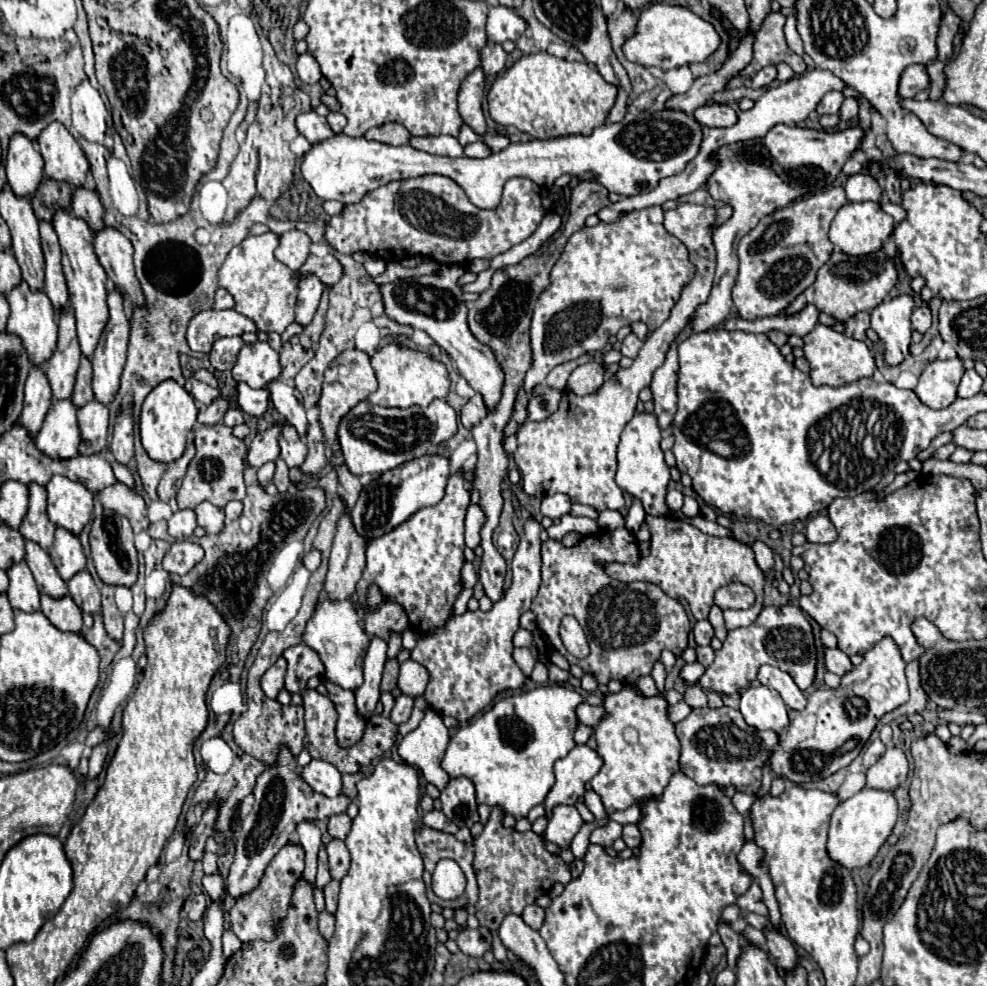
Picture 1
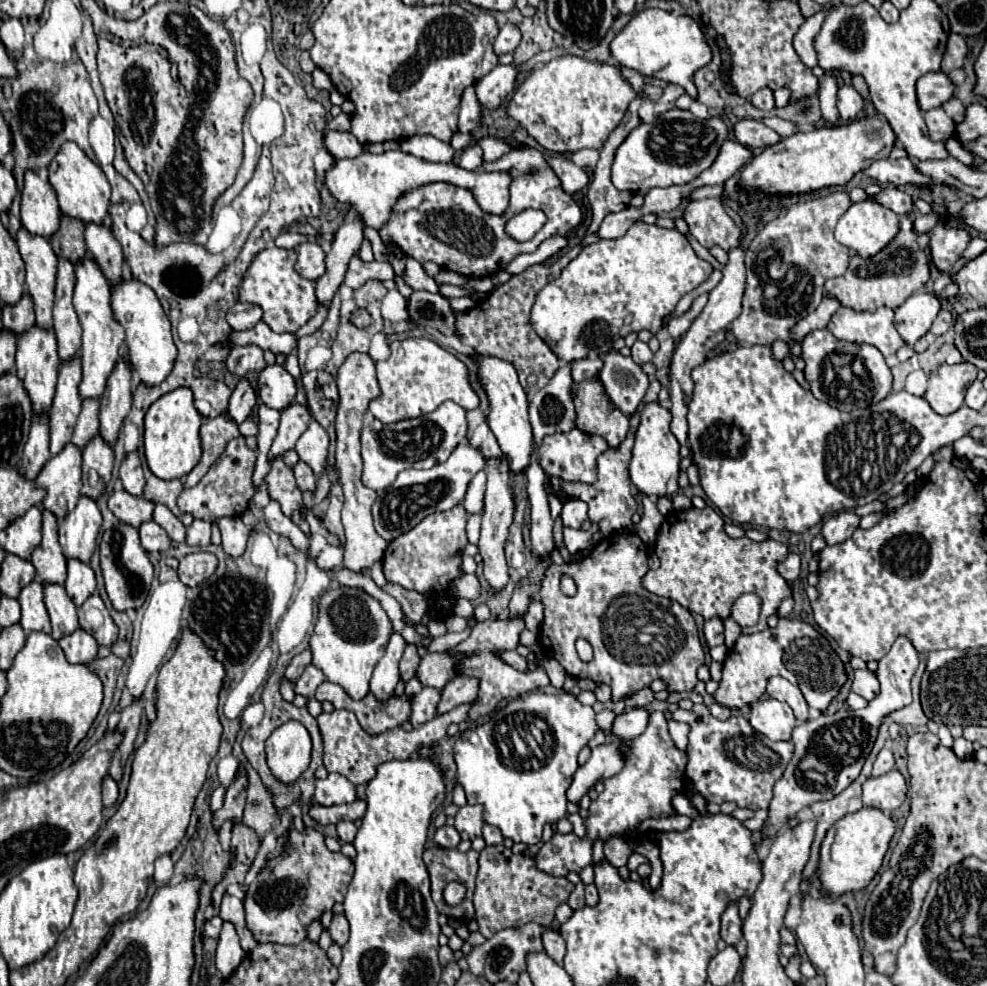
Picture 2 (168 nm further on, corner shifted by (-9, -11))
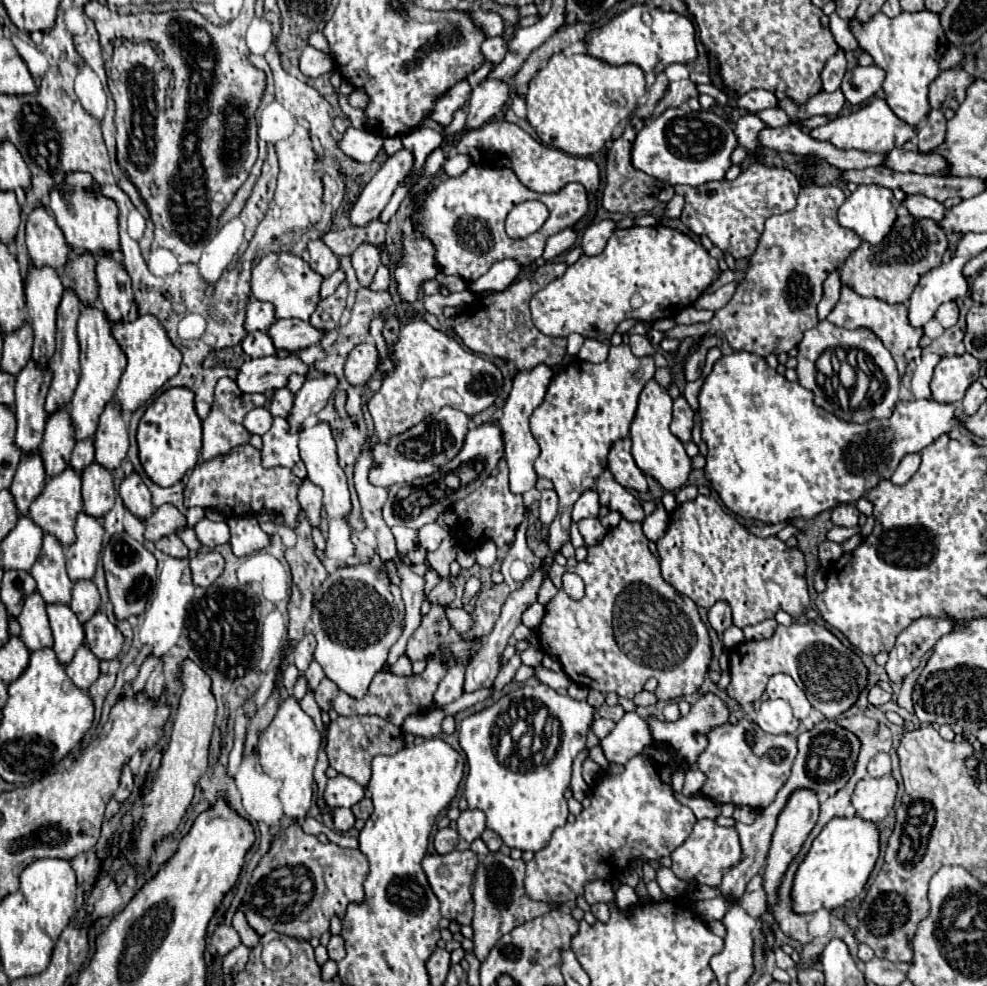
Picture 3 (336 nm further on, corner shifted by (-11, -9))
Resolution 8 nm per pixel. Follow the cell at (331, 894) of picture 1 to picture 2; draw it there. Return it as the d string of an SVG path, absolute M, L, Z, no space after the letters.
M343 913L333 915L333 921L329 925L329 933L331 933L331 939L337 945L345 945L347 943L347 939L349 939L349 923L347 923Z

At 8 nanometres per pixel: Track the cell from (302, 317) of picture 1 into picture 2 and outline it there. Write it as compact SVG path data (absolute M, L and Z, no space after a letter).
M353 217L335 233L335 239L325 257L325 273L317 279L315 295L317 303L329 307L333 295L337 293L349 259L359 251L363 243L363 223L361 219Z

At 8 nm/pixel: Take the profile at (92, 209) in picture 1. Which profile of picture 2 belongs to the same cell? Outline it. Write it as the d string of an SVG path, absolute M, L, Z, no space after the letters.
M87 223L85 243L87 243L87 251L97 259L97 263L101 263L101 271L105 271L105 277L109 279L109 283L111 285L119 283L123 251L113 231L103 223Z

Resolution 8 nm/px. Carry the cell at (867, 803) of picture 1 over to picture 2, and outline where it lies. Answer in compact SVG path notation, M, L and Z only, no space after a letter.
M863 807L857 813L839 819L833 831L835 831L833 843L825 845L821 851L821 861L819 861L821 889L827 891L829 895L843 895L847 891L865 889L883 863L883 857L895 835L895 821L889 815L885 815L881 809Z

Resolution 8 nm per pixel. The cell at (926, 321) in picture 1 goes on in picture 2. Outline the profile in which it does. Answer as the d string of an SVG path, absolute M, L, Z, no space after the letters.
M941 309L941 311L939 311L939 315L935 317L933 325L931 325L931 333L933 333L933 335L943 335L943 333L947 333L947 329L951 327L951 321L953 321L951 313Z

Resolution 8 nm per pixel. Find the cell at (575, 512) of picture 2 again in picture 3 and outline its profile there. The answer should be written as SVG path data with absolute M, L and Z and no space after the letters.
M587 489L575 503L573 507L573 521L577 523L579 519L585 519L585 517L597 517L599 515L599 495L597 491L593 489Z

